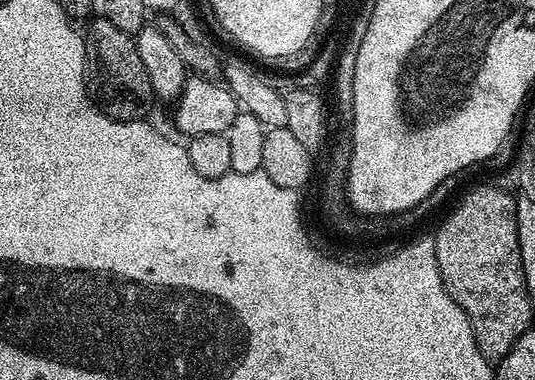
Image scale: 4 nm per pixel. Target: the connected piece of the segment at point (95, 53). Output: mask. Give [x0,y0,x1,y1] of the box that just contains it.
[84,17,156,121]

